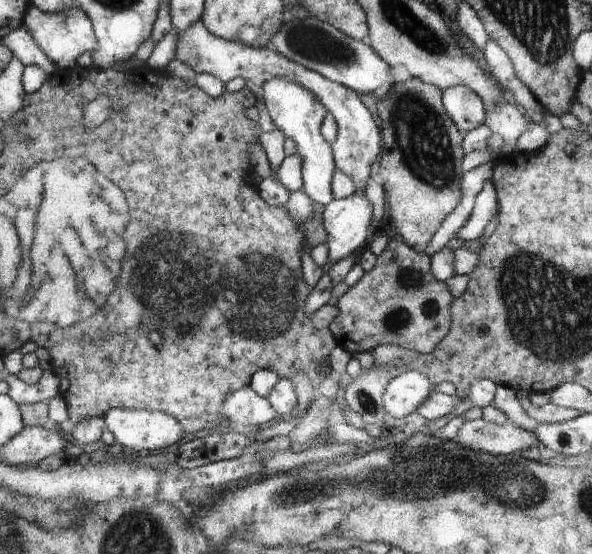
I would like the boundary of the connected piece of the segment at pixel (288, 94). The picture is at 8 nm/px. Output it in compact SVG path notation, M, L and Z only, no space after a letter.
M273 79L263 86L264 103L273 122L283 131L287 139L293 139L298 146L298 154L303 163L303 192L311 202L329 205L333 196L329 188L331 174L335 168L333 151L330 144L321 135L322 118L326 116L325 107L300 84L287 79Z

